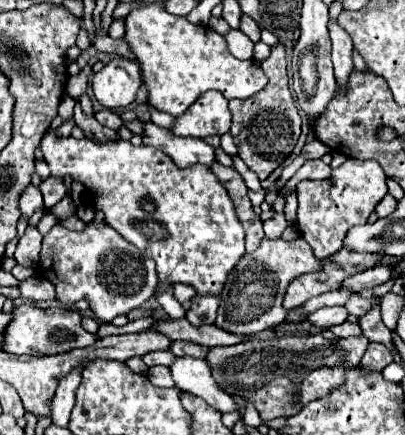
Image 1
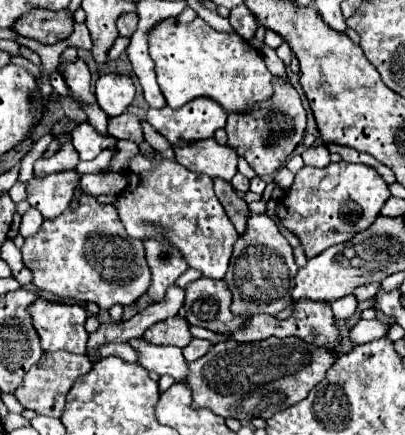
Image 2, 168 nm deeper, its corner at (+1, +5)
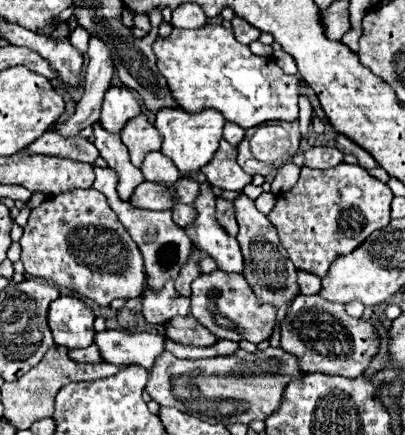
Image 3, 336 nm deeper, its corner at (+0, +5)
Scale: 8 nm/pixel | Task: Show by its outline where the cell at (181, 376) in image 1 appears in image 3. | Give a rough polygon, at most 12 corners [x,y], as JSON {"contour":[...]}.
{"contour":[[119,330],[95,334],[103,362],[151,368],[165,338]]}

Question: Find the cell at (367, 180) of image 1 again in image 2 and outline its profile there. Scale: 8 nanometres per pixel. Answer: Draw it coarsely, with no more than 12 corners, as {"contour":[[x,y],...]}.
{"contour":[[304,166],[276,214],[306,258],[366,230],[388,198],[372,166]]}

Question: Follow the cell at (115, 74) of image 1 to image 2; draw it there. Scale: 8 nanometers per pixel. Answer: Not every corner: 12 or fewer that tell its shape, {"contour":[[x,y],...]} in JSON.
{"contour":[[124,74],[96,80],[98,106],[108,116],[126,112],[134,84]]}

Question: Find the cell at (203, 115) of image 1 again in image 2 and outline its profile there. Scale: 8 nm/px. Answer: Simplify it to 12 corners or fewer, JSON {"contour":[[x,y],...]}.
{"contour":[[200,96],[146,120],[170,144],[212,138],[226,110]]}

